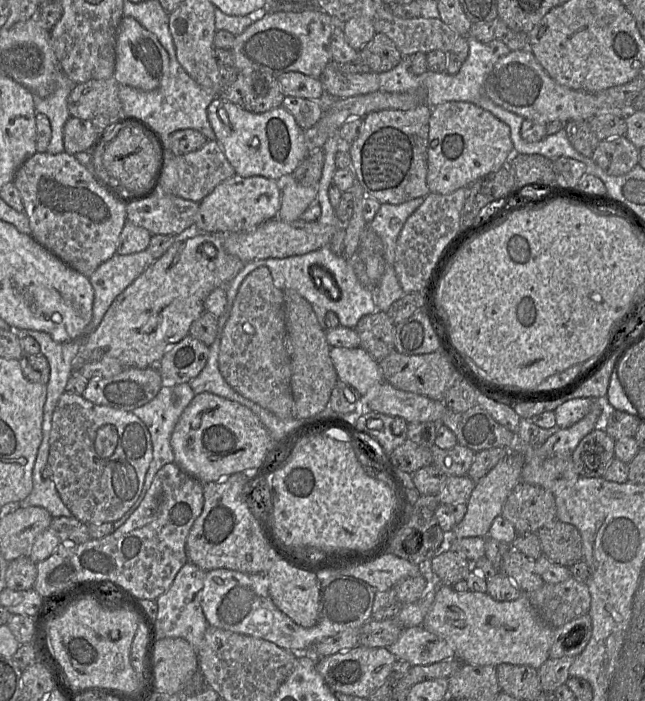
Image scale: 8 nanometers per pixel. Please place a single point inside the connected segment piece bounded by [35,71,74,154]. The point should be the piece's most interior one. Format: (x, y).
(54, 107)

